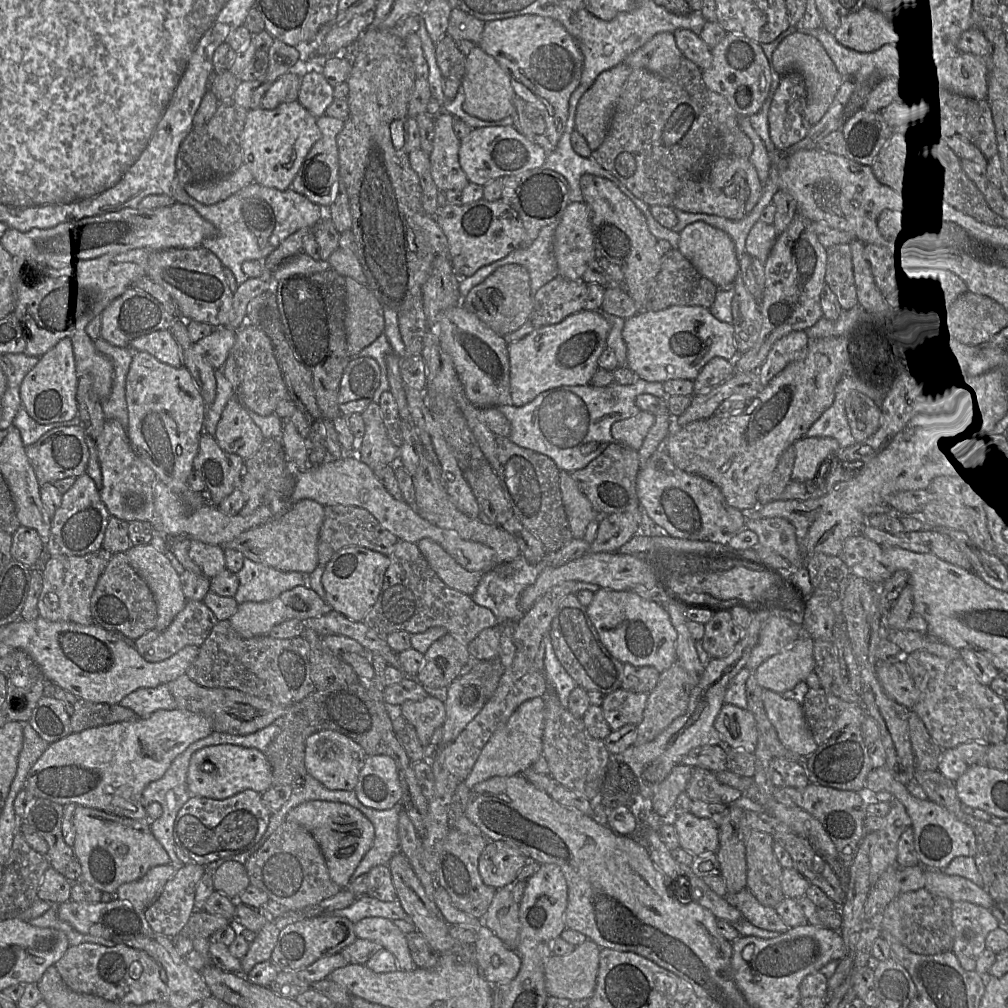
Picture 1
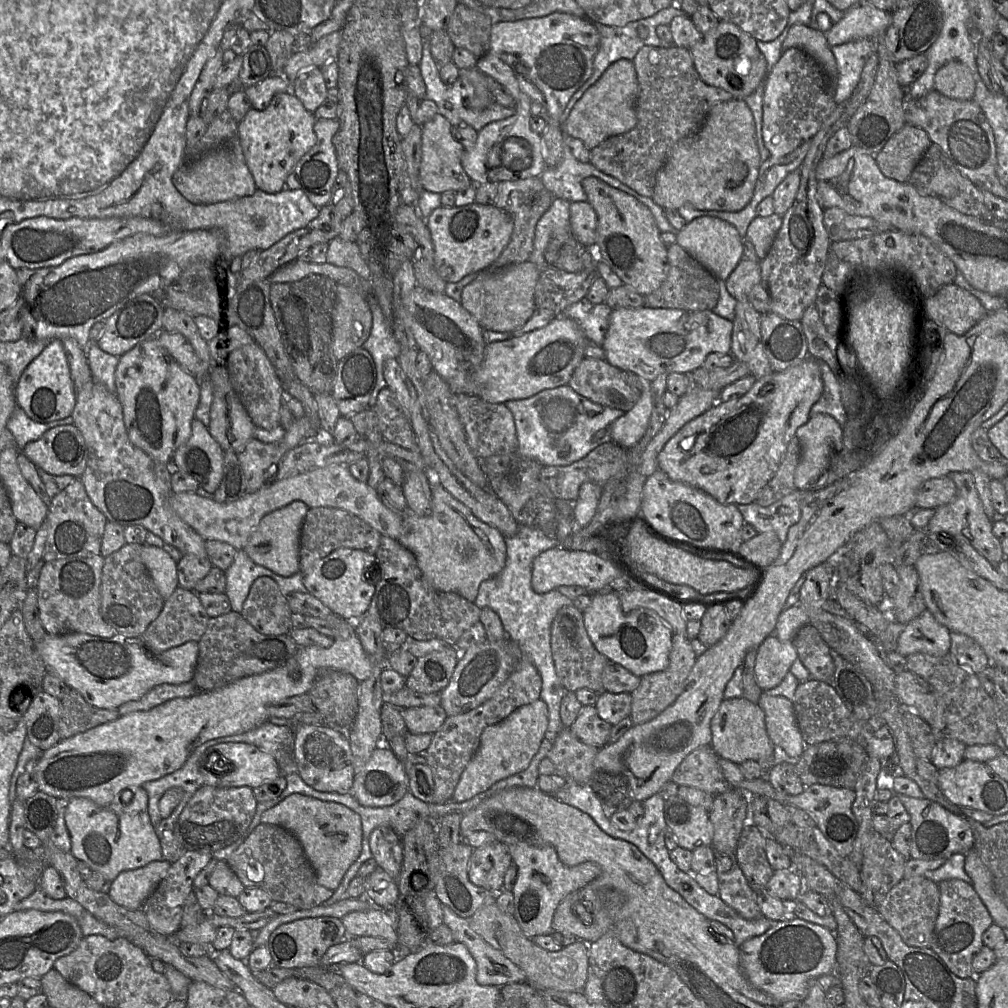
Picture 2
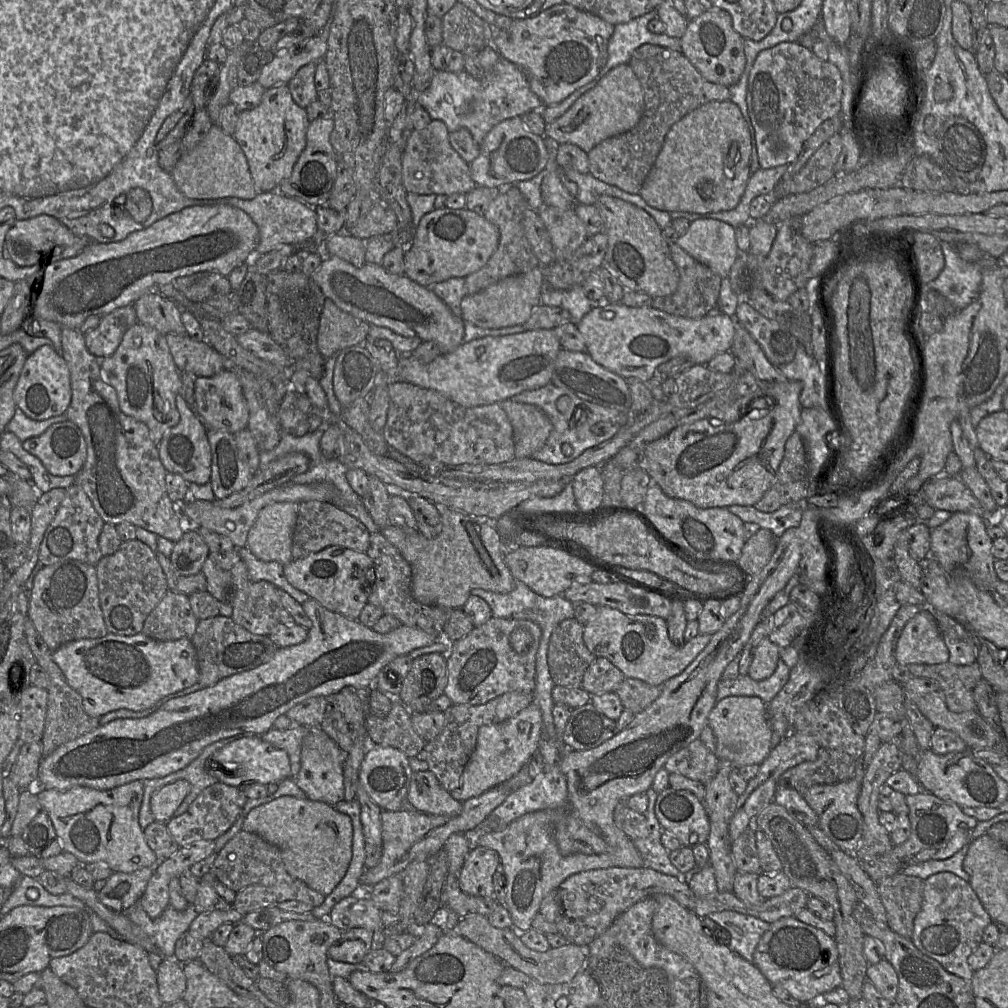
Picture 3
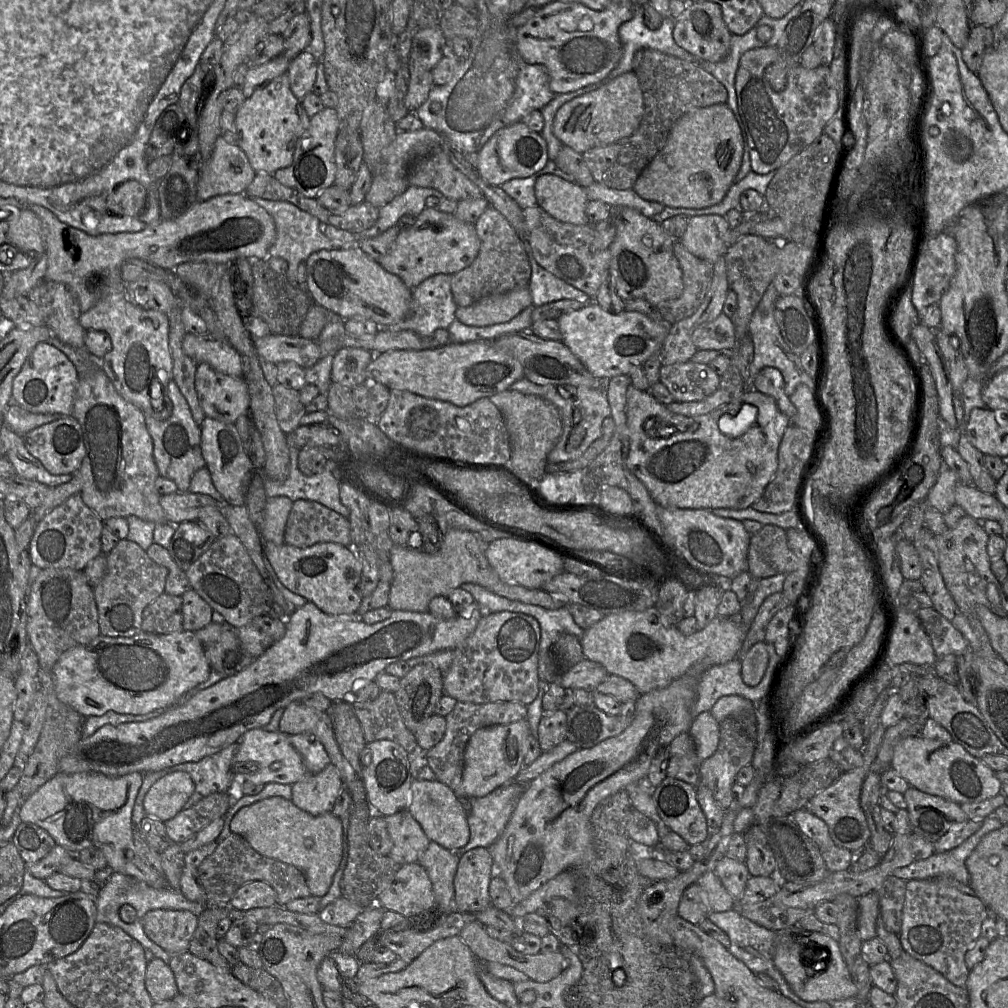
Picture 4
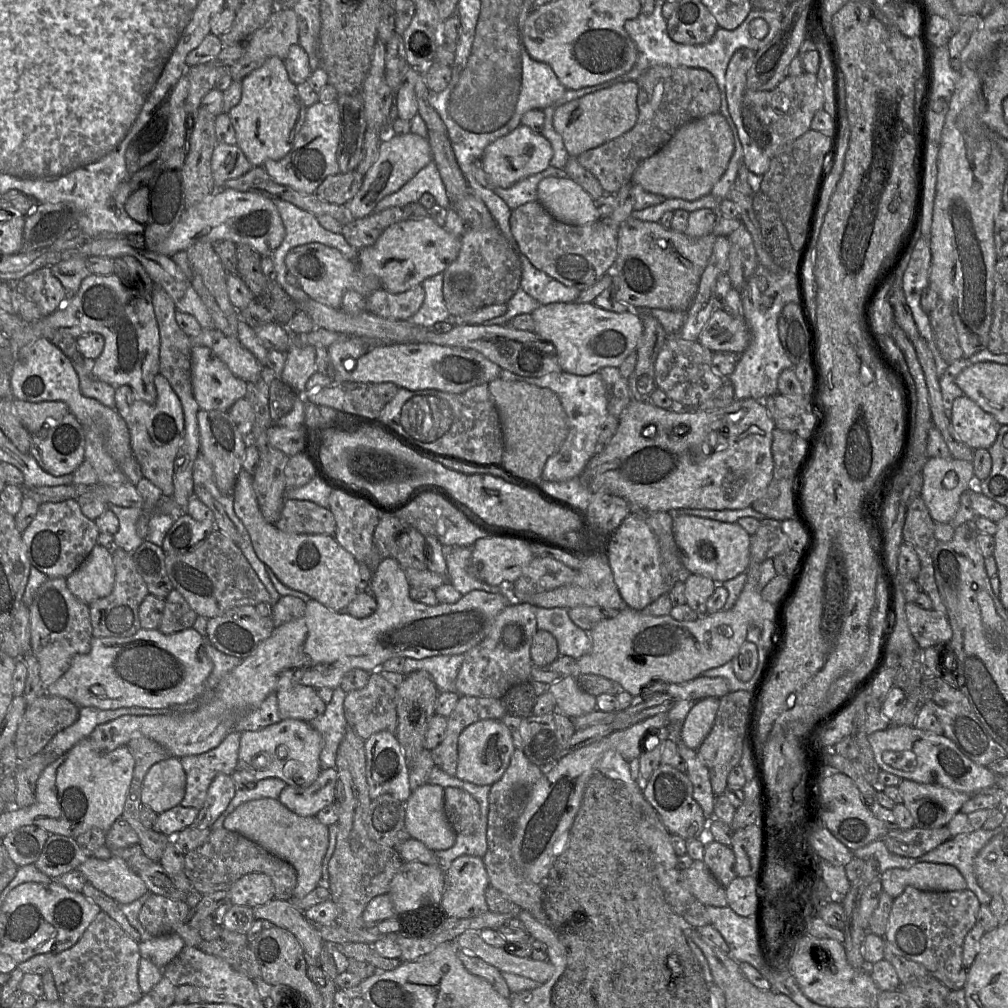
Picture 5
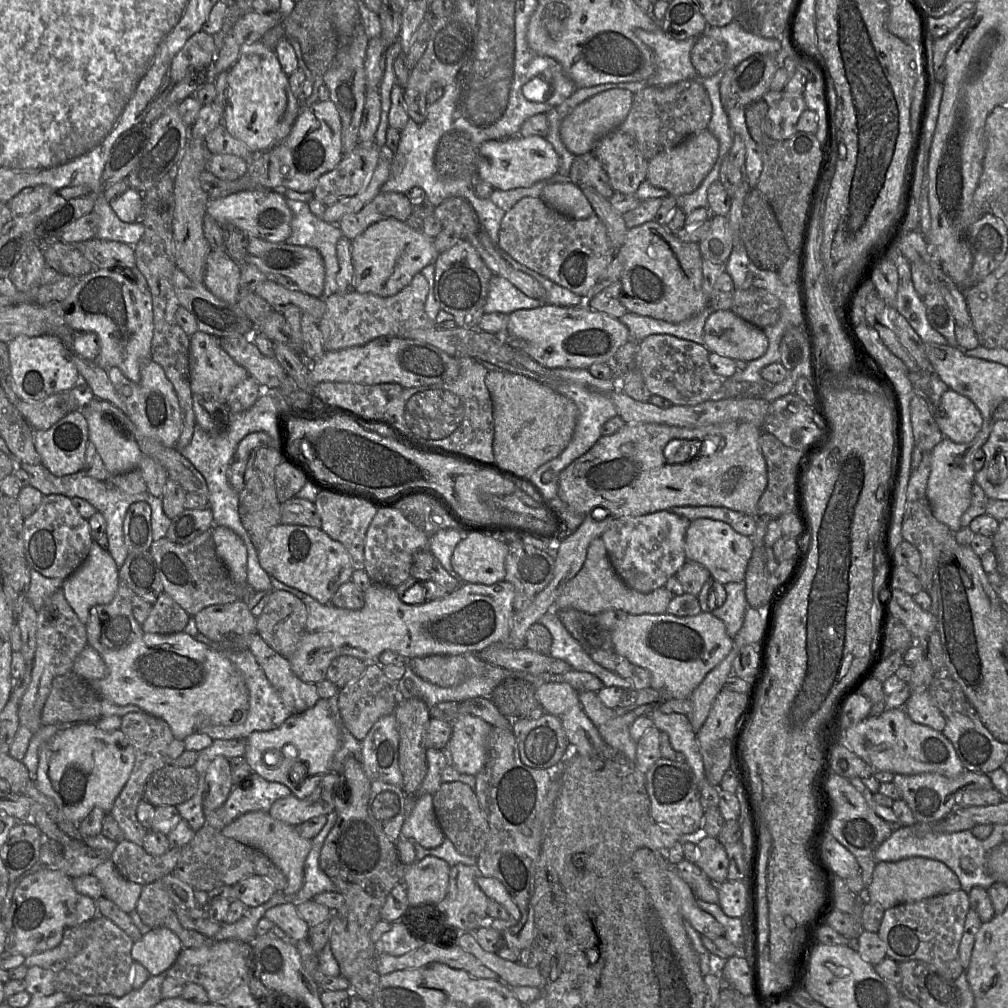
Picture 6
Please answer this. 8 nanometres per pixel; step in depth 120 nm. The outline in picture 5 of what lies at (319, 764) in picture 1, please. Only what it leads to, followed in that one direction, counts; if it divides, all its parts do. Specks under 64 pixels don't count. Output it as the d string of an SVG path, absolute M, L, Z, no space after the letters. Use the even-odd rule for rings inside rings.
M336 768L321 770L311 786L301 788L287 785L278 800L299 816L313 817L335 802L338 781Z

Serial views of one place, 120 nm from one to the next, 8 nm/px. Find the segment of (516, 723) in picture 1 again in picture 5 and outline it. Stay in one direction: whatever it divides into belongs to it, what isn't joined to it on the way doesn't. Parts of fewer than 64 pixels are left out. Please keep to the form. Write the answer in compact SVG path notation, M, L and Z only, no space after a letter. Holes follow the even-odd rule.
M485 719L472 723L458 738L456 777L476 785L492 785L507 769L515 748L510 730L500 720Z

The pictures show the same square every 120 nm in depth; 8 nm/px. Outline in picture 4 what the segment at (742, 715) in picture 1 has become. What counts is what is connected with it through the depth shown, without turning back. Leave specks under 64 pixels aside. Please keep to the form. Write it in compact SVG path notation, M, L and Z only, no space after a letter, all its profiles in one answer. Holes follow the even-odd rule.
M739 695L722 696L712 706L710 713L719 723L728 717L736 718L756 742L755 706L751 700Z

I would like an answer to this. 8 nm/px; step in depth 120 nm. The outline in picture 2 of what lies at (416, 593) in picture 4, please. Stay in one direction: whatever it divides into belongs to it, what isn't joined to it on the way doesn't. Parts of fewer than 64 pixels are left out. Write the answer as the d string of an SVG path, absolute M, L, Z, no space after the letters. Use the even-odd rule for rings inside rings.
M431 480L430 516L418 516L414 513L402 515L401 534L397 541L413 553L424 581L433 589L456 593L470 602L474 602L480 584L499 574L506 564L506 537L496 528L478 519L469 508L454 498L441 484Z

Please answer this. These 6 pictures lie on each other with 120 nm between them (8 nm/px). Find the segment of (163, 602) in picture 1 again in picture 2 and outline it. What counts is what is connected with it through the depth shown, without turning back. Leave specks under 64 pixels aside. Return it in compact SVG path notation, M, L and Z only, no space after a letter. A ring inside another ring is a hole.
M143 544L141 558L164 600L179 587L177 563L161 548Z

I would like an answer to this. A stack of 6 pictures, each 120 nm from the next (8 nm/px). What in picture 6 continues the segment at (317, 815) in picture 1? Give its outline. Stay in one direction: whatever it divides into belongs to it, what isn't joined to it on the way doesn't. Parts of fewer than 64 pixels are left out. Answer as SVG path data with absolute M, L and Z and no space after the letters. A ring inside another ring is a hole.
M253 811L236 818L226 825L221 833L263 852L287 878L287 885L282 891L285 895L296 894L301 889L304 881L304 865L312 847L312 840L300 836L296 826L274 819L268 812Z

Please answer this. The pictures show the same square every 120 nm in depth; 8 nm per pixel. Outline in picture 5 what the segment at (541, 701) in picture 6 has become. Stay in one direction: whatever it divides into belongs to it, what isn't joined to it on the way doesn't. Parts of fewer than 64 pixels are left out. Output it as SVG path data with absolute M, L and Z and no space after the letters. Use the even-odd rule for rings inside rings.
M574 676L556 681L546 686L546 690L554 696L556 710L569 718L576 718L597 709L596 697L583 691Z

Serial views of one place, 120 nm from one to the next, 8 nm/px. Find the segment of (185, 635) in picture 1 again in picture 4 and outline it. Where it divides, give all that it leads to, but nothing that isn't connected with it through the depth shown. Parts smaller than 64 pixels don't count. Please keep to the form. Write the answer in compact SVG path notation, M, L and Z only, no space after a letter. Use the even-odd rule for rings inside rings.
M161 594L143 610L142 631L154 634L170 634L183 631L181 609L181 596Z

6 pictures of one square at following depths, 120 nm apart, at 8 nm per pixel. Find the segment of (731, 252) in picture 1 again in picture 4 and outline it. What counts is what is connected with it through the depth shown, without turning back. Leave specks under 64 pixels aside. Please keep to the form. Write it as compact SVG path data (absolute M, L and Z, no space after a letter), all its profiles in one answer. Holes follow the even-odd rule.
M711 214L689 217L685 233L678 241L694 256L714 263L726 253L724 236L731 229L724 216Z

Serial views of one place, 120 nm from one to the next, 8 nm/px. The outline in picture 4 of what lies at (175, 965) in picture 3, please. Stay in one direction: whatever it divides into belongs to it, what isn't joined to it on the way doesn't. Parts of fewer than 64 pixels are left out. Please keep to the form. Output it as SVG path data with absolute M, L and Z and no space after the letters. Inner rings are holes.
M158 958L147 964L145 987L154 1003L172 1000L179 993L169 964Z

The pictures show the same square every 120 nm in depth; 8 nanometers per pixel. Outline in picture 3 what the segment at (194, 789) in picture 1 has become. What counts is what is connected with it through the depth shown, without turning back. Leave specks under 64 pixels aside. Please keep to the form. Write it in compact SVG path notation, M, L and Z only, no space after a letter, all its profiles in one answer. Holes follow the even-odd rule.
M242 735L235 741L216 751L211 758L220 768L209 768L207 761L207 773L215 777L218 782L237 788L243 788L252 784L279 783L291 777L291 767L287 752L263 741L257 735ZM226 763L238 763L240 768L227 771L224 768L224 764Z

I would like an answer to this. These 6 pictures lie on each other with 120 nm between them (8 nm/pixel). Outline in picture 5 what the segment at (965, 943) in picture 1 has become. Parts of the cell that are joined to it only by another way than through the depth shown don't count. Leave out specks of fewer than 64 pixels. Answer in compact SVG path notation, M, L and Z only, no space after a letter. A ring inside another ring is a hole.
M907 886L905 890L903 891L903 893L898 898L895 898L893 901L890 916L889 916L889 922L888 922L886 933L884 935L884 939L893 946L897 954L905 957L908 960L912 960L922 964L932 976L937 978L948 989L950 990L964 989L964 986L967 980L968 969L963 965L963 959L962 959L963 944L964 944L964 940L967 933L976 924L976 918L977 918L980 905L981 903L979 899L976 897L974 892L972 892L969 889L966 889L963 891L926 892L926 891L918 890L912 886Z

